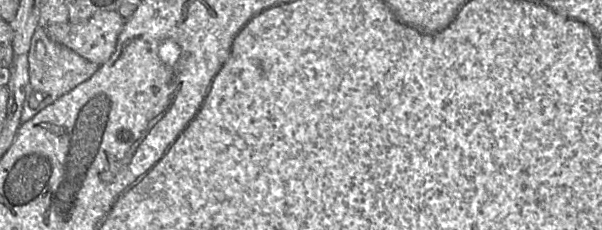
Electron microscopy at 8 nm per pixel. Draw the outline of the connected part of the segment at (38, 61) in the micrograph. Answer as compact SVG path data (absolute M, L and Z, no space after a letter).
M39 25L32 37L28 53L29 83L21 114L21 124L33 118L37 113L52 104L76 86L88 80L98 69L95 64L73 50L52 41L44 25Z

